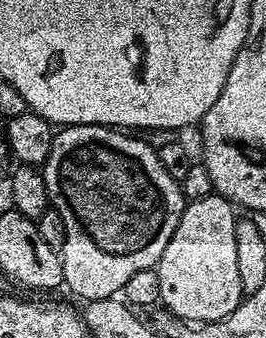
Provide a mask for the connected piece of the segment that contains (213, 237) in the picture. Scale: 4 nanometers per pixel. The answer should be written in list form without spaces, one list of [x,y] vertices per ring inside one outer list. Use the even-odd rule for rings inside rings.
[[[214,192],[203,196],[203,200],[189,202],[181,213],[179,224],[171,240],[167,240],[167,248],[163,248],[163,256],[155,267],[159,276],[160,305],[176,318],[188,322],[223,320],[223,316],[235,312],[235,308],[241,303],[243,291],[239,284],[239,267],[235,261],[235,224],[238,215],[233,214],[233,210],[235,211],[234,203]]]

